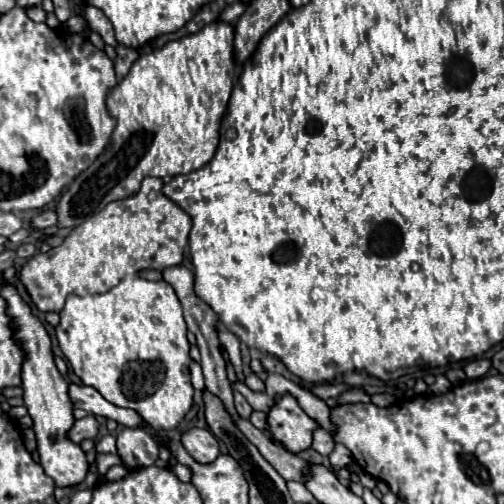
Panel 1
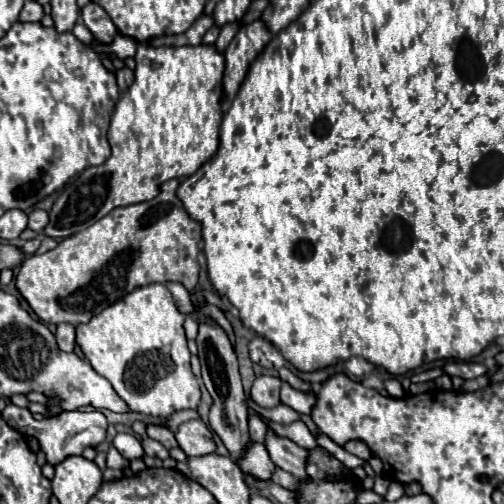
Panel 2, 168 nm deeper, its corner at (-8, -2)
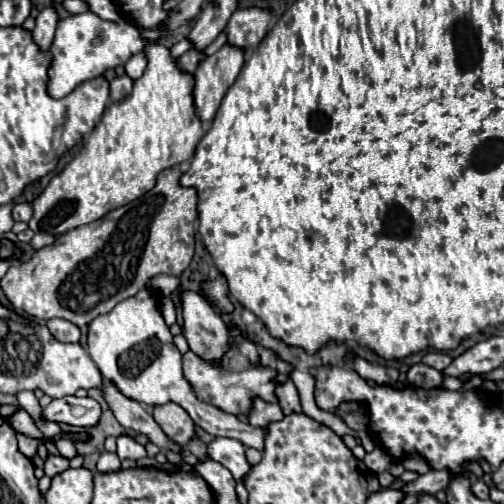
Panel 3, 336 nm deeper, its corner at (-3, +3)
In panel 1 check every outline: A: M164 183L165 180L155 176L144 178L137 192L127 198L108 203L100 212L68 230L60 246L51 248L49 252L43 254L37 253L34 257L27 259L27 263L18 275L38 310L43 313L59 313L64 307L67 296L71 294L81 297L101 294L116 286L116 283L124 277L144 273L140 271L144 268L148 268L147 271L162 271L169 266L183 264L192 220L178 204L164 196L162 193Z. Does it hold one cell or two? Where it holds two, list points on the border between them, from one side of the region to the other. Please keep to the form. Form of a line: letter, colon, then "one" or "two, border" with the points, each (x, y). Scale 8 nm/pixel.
A: one

